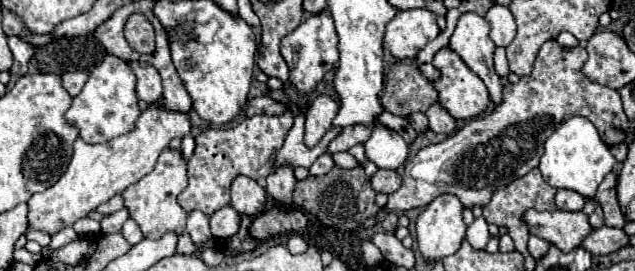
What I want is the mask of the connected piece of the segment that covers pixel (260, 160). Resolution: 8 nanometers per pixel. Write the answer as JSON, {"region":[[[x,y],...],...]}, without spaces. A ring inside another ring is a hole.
{"region":[[[289,111],[279,117],[255,115],[241,121],[231,129],[207,129],[195,137],[195,153],[187,163],[187,187],[177,195],[177,203],[187,211],[201,211],[211,217],[215,211],[231,203],[229,187],[237,175],[247,175],[251,179],[265,179],[273,165],[277,151],[281,149],[285,135],[293,125],[293,115]]]}

